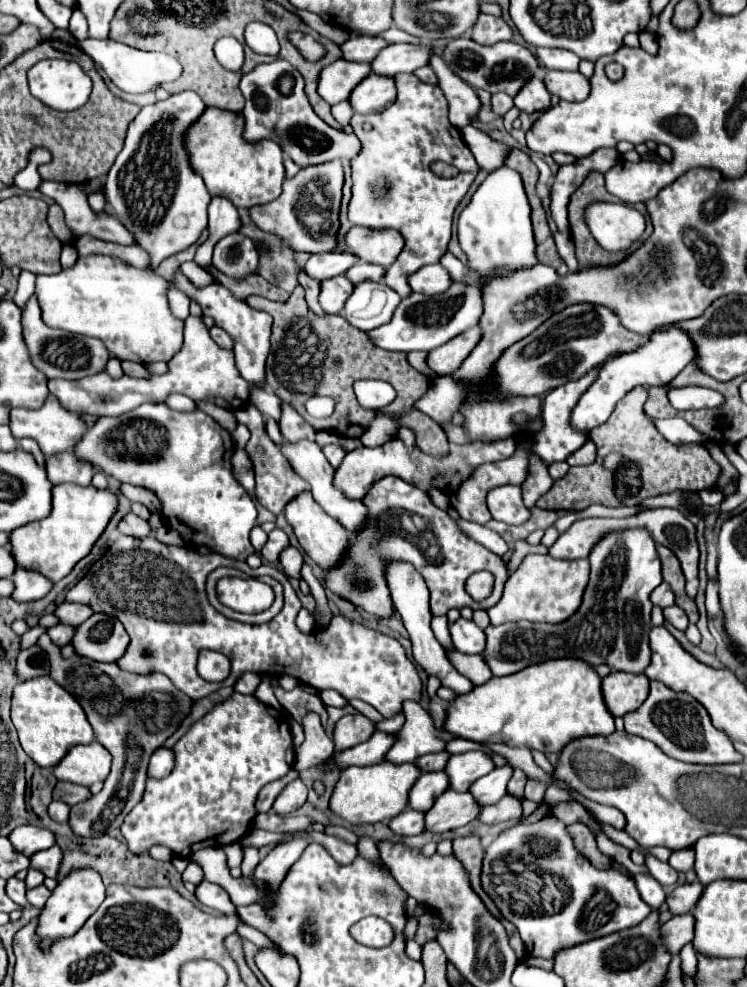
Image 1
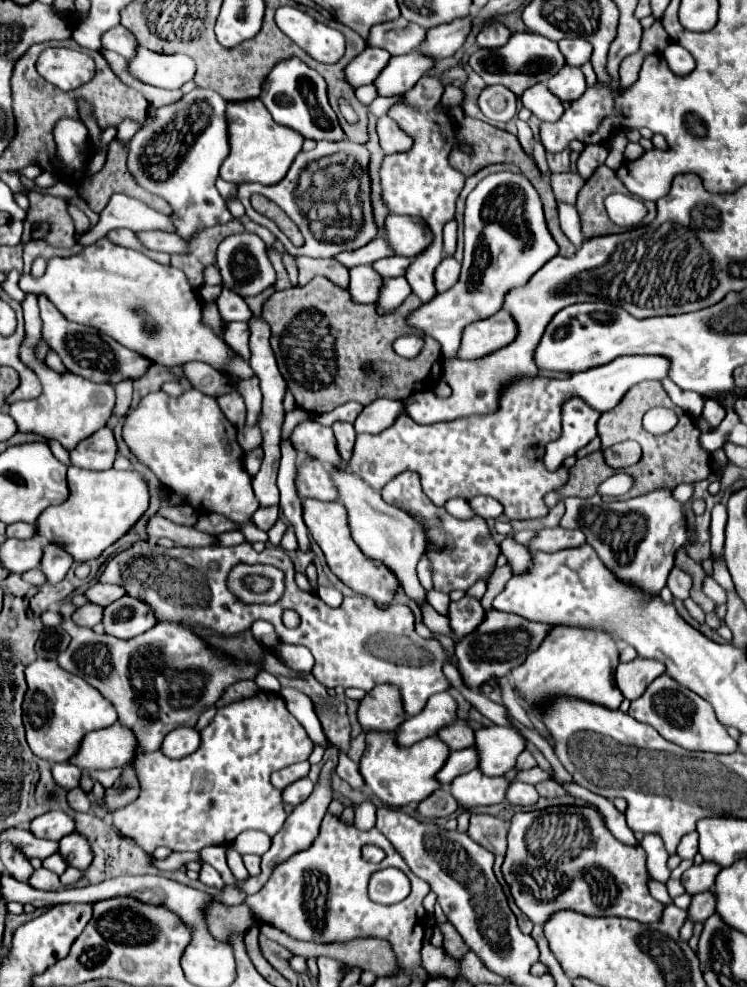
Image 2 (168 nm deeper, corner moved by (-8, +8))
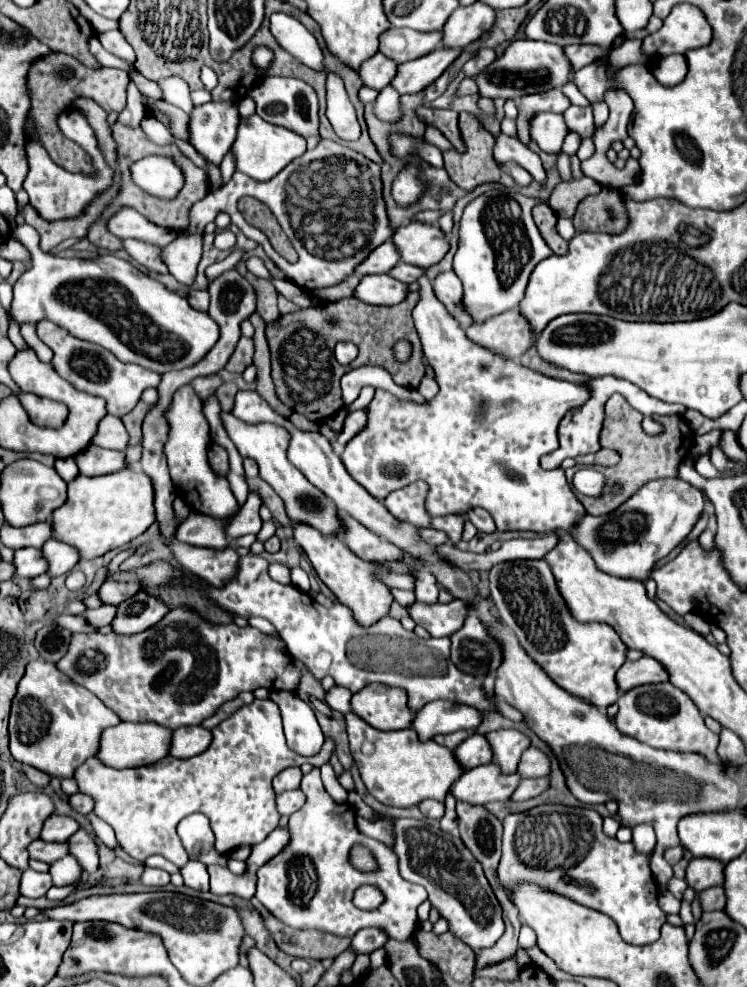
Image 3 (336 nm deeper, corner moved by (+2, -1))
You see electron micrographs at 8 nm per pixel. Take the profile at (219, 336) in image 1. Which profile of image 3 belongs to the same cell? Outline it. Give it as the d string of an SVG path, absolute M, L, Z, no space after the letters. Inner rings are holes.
M241 336L239 342L237 342L237 348L235 348L233 356L231 356L231 360L225 366L225 370L241 374L251 364L251 360L253 360L253 340Z

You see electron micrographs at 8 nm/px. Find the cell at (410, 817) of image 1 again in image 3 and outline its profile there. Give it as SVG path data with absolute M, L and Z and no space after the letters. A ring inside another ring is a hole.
M423 800L419 804L419 810L423 812L423 816L427 818L443 818L445 814L445 804L437 802L437 800Z

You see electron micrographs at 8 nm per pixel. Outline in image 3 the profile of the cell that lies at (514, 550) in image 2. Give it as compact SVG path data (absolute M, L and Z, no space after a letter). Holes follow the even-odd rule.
M513 560L493 566L489 572L489 590L503 624L517 636L521 648L547 672L547 676L551 676L559 688L597 708L607 708L617 702L621 694L615 684L615 672L625 662L625 644L607 624L581 624L573 620L545 560Z

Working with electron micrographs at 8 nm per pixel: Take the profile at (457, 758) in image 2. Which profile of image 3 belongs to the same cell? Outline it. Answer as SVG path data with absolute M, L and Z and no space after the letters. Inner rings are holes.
M473 734L469 736L463 744L457 746L455 750L455 758L459 762L459 766L463 770L471 770L475 766L481 766L481 764L489 764L491 762L491 746L489 742L485 740L485 736L479 736L479 734Z

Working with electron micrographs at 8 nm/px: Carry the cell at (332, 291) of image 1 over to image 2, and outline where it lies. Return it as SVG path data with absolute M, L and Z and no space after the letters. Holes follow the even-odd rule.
M359 265L351 269L349 291L357 303L379 301L381 287L383 287L383 277L371 265Z

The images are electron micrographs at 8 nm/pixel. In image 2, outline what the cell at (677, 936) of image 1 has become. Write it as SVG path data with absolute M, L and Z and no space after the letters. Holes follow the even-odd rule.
M705 891L705 893L697 893L693 895L691 907L689 907L689 917L697 923L697 921L705 921L709 919L709 915L715 913L715 905L717 905L717 897L713 891Z

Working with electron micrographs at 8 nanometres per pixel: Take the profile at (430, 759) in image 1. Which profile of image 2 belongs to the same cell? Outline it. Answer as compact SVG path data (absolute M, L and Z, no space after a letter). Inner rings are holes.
M457 719L453 725L441 729L437 735L439 735L439 739L443 739L449 745L451 751L465 749L465 747L471 747L475 743L475 733L467 725L465 719Z

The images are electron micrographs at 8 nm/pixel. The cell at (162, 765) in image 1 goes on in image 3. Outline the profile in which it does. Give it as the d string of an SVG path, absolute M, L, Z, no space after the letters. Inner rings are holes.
M185 726L173 732L169 744L169 756L173 758L189 758L207 750L211 744L211 732L201 726Z

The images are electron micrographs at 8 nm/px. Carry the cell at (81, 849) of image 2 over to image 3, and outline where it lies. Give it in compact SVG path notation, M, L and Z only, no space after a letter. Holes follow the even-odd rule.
M79 828L67 840L67 844L69 844L69 854L79 860L79 866L83 868L83 872L87 872L87 874L97 872L97 868L99 868L97 846L95 846L95 842L91 840L91 836L83 828Z

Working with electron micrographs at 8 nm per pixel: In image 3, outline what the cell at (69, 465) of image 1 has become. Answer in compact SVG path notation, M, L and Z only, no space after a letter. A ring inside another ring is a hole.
M91 444L83 452L79 452L79 456L75 456L75 462L79 464L79 474L103 476L119 472L125 466L125 454Z

